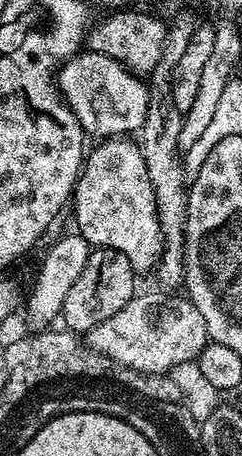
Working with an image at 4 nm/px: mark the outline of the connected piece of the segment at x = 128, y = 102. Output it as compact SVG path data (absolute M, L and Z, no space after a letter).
M79 52L77 57L62 66L60 88L66 104L80 119L82 130L91 138L126 137L137 134L144 127L150 106L147 82L108 55Z

